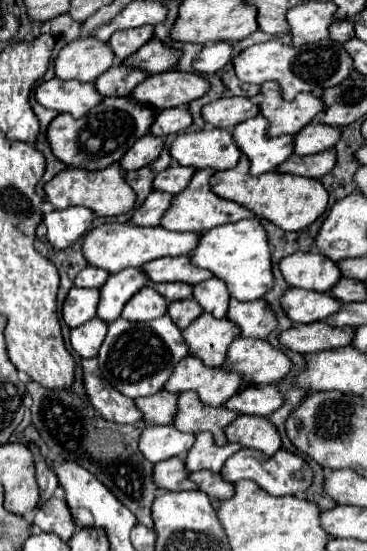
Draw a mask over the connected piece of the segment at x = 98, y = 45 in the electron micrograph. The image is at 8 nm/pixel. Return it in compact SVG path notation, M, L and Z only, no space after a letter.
M85 37L67 43L55 59L55 75L59 79L95 81L115 63L115 53L107 43Z

